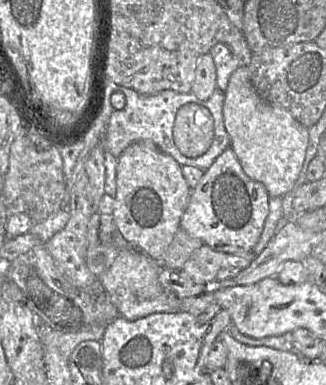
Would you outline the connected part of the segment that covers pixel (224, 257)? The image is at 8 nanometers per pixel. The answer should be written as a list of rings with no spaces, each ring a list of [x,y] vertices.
[[[204,244],[191,254],[182,270],[195,283],[211,283],[216,279],[219,270],[228,267],[243,270],[250,265],[253,257],[215,251]]]

